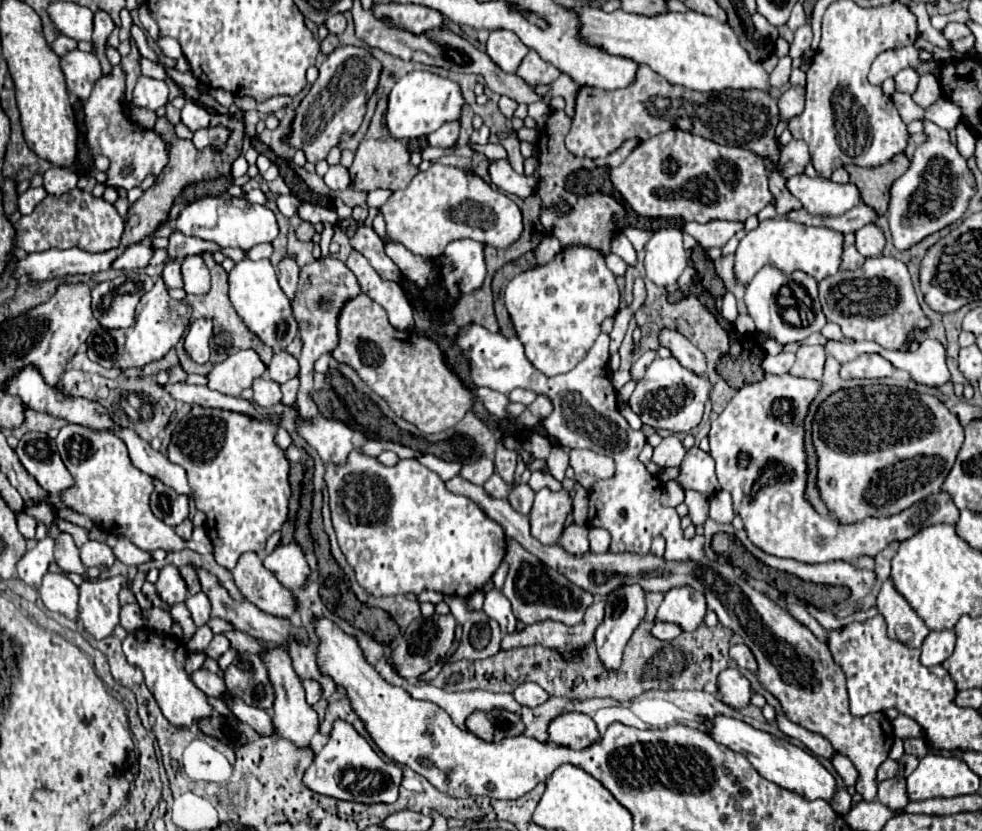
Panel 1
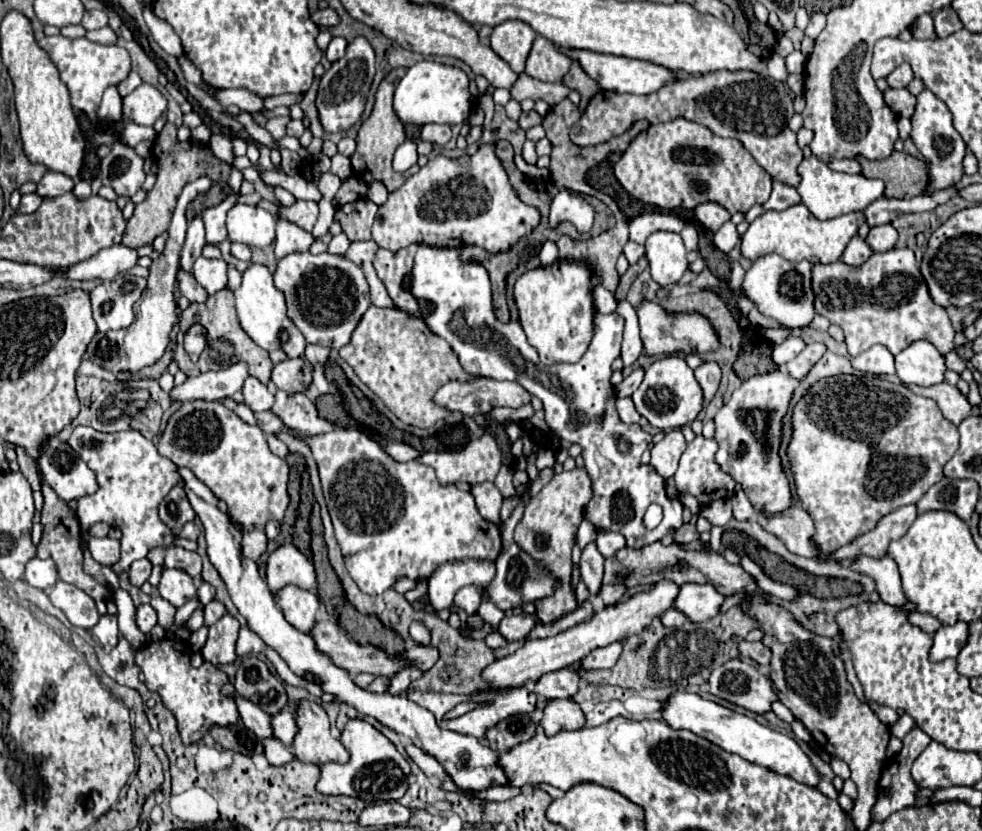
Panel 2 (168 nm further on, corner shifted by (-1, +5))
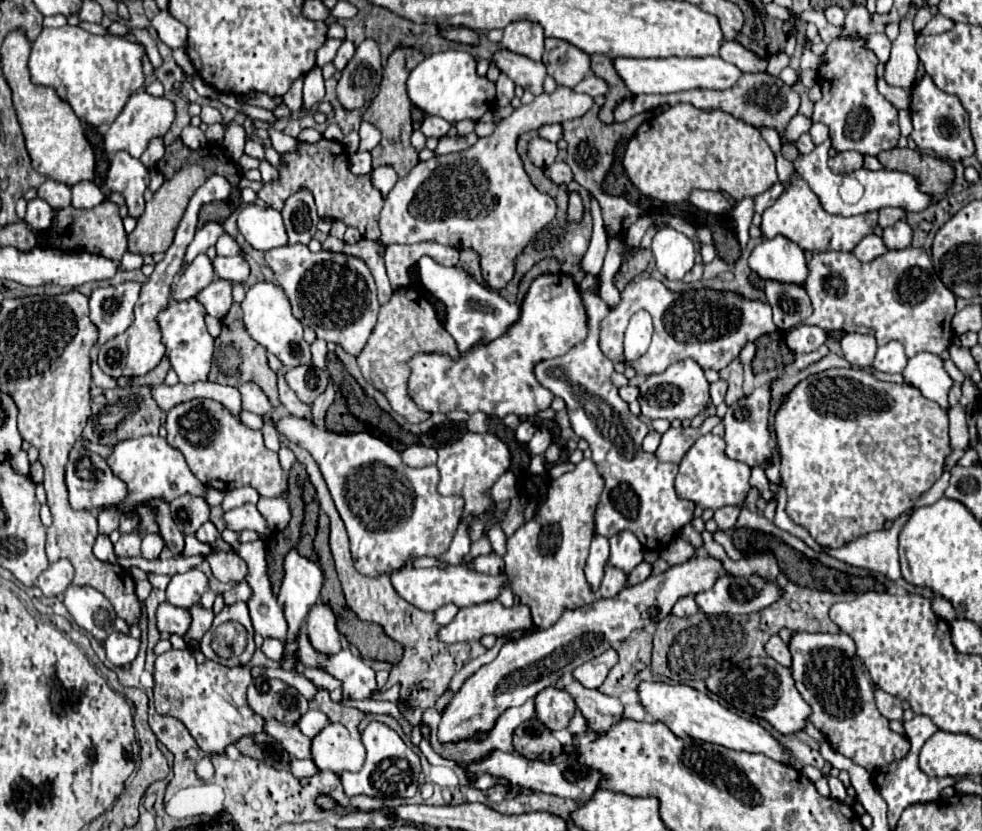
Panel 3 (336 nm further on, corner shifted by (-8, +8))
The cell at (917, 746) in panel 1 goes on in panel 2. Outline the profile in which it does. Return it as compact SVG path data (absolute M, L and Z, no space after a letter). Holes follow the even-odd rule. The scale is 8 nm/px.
M902 715L902 717L890 727L890 733L892 733L894 737L900 737L900 739L902 739L914 725L916 725L916 723L914 723L914 719L912 719L910 715Z

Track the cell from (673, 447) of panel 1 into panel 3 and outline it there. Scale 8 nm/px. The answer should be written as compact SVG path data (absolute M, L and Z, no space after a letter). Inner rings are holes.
M713 420L703 422L703 426L699 428L669 428L663 438L661 444L655 452L659 462L671 462L671 464L679 464L679 460L687 454L687 450L695 444L695 440L707 432L711 432L713 428Z

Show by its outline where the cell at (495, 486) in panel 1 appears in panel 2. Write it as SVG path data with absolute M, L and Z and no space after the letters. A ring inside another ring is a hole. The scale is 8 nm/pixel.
M490 481L478 483L472 487L472 495L476 499L476 507L480 515L492 523L500 523L500 507L502 507L502 495L498 487Z

